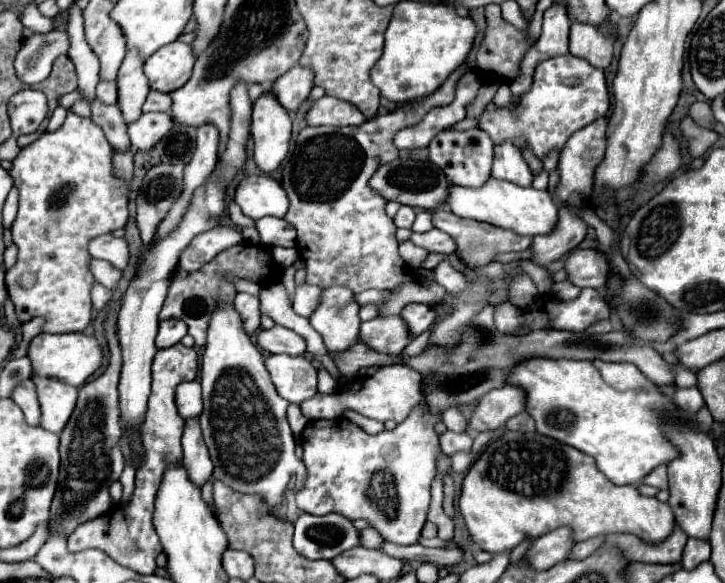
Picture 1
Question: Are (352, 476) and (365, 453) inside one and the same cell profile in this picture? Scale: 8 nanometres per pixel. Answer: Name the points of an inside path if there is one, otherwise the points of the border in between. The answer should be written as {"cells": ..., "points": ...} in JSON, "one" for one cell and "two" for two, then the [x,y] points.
{"cells":"one","points":[[354,463]]}

